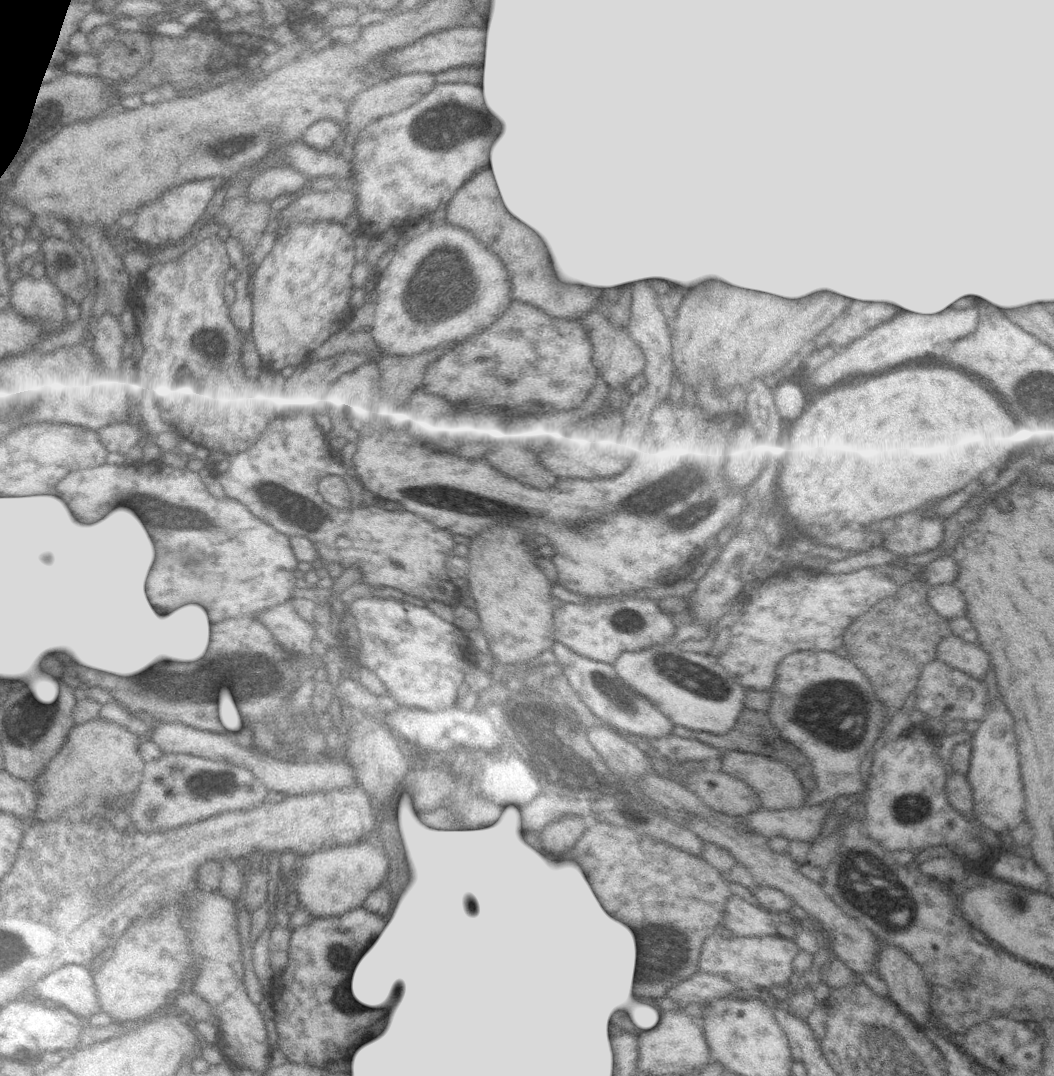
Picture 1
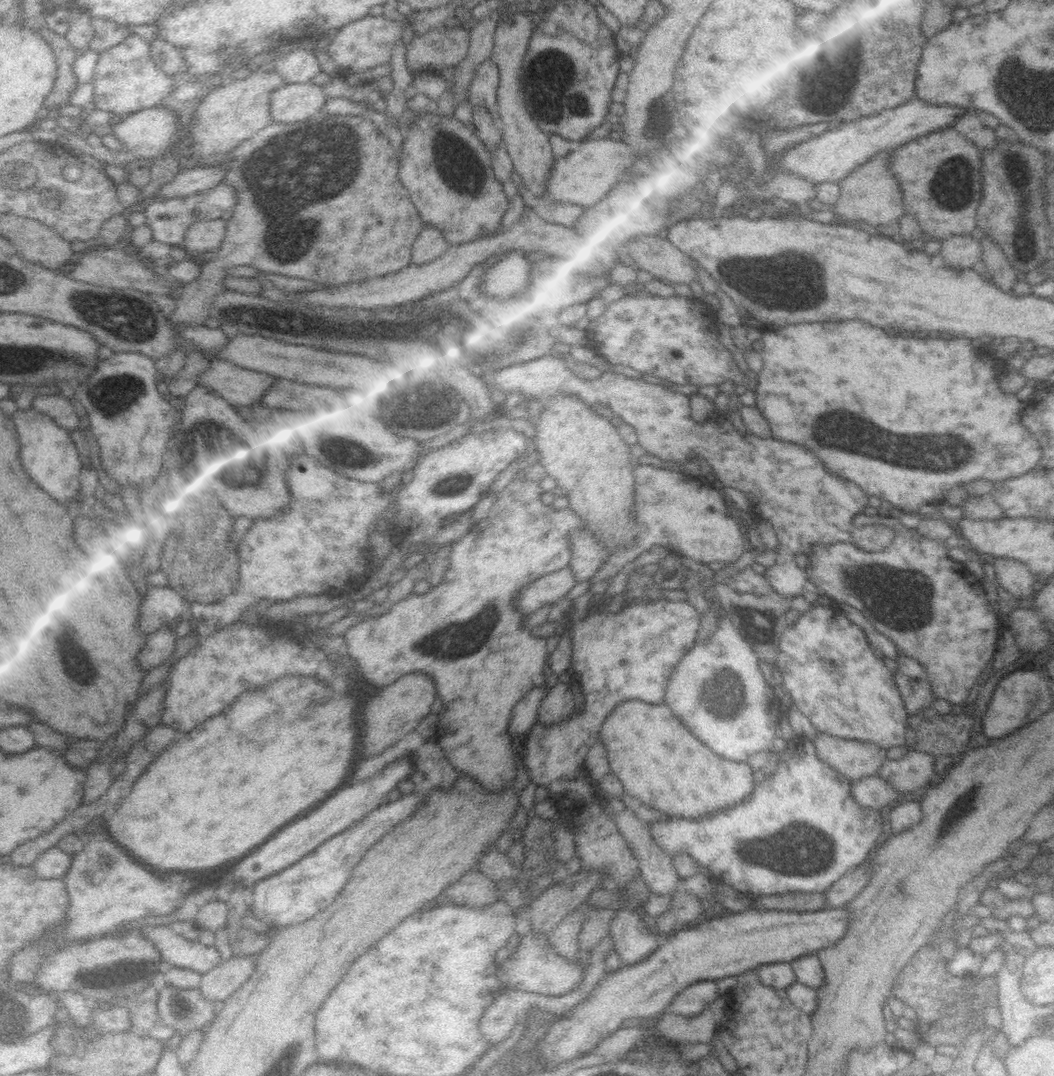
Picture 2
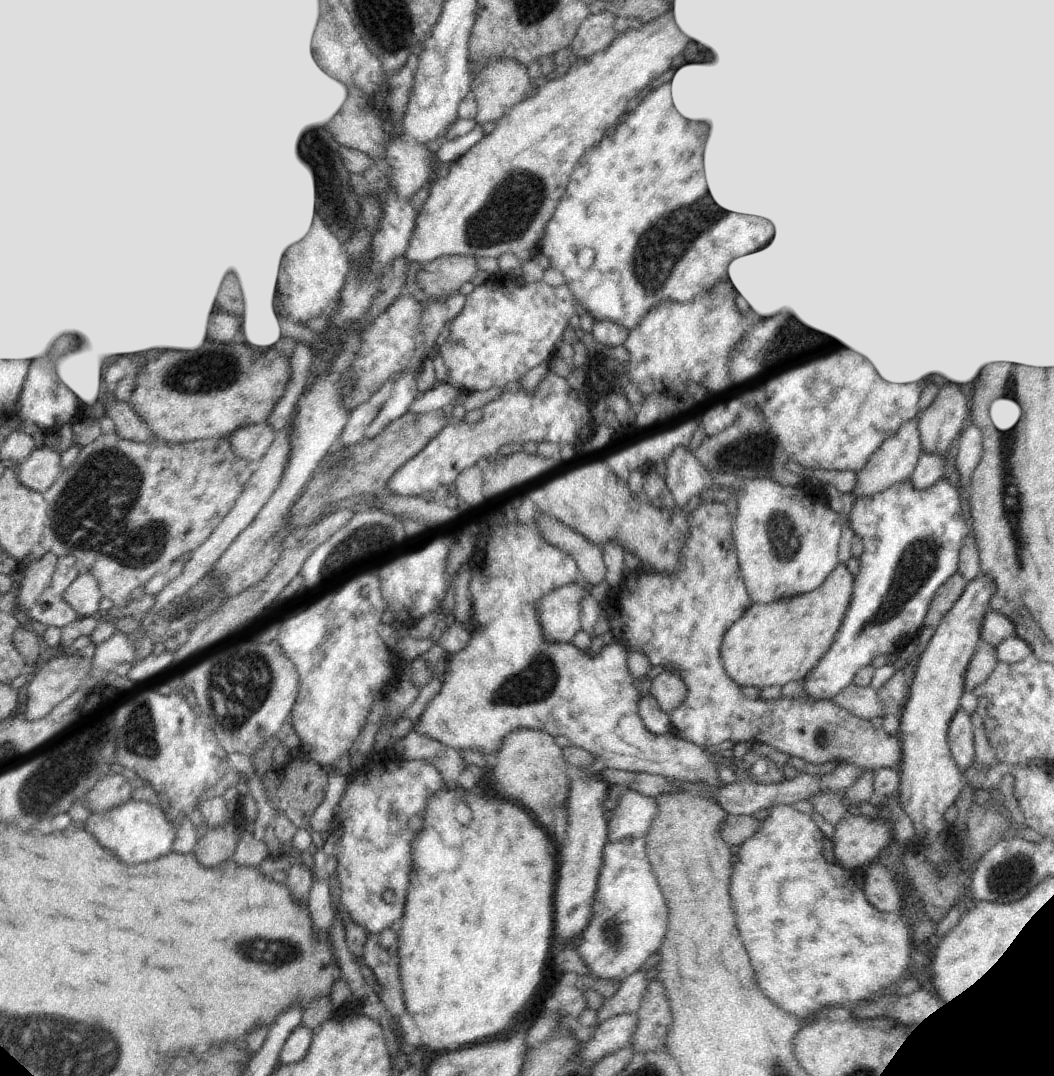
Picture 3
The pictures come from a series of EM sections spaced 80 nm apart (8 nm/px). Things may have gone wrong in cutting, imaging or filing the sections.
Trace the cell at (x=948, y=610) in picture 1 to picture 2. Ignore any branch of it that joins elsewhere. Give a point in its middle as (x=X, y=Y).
(x=161, y=607)

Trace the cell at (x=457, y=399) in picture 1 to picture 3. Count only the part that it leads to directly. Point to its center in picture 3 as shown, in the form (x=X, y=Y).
(x=681, y=626)

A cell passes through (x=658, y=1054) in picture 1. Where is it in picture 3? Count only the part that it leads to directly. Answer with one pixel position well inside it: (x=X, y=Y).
(x=15, y=514)

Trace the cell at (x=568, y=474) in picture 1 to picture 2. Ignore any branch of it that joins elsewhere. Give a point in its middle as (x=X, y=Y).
(x=553, y=587)

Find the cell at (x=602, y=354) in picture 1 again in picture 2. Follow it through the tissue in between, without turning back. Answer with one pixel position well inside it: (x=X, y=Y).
(x=556, y=705)

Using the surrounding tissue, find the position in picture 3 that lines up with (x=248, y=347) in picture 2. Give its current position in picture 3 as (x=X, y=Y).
(x=202, y=631)

